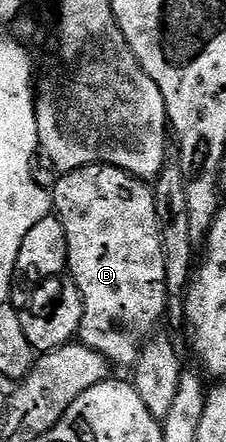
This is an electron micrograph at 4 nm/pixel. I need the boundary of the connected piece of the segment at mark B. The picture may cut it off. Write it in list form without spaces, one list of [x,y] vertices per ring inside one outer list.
[[[88,164],[82,168],[76,168],[70,172],[58,175],[56,177],[57,185],[52,185],[51,195],[55,205],[55,212],[61,215],[61,220],[65,223],[65,233],[63,239],[66,246],[69,247],[67,272],[72,276],[74,272],[77,275],[71,279],[75,281],[81,280],[77,285],[76,291],[79,292],[85,288],[85,293],[81,296],[89,296],[89,308],[166,308],[166,301],[170,295],[168,288],[165,285],[165,268],[164,268],[164,254],[162,252],[163,241],[163,223],[157,217],[157,206],[159,200],[155,195],[154,189],[150,187],[146,181],[138,180],[135,176],[130,176],[129,173],[119,170],[111,164]]]

